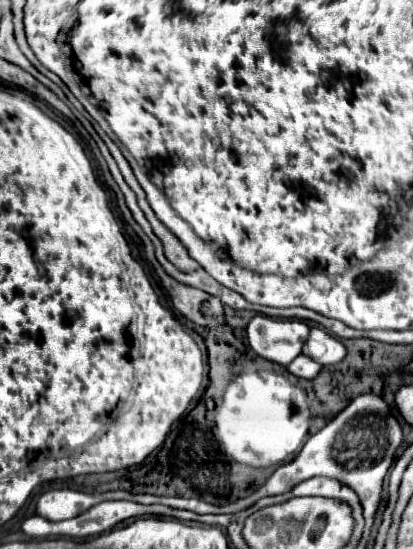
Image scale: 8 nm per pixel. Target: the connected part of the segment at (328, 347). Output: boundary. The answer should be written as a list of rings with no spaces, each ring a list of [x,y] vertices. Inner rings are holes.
[[[312,326],[308,338],[302,346],[302,354],[322,366],[328,366],[328,364],[340,362],[346,356],[346,348],[340,344],[338,338],[334,338],[326,330]]]

